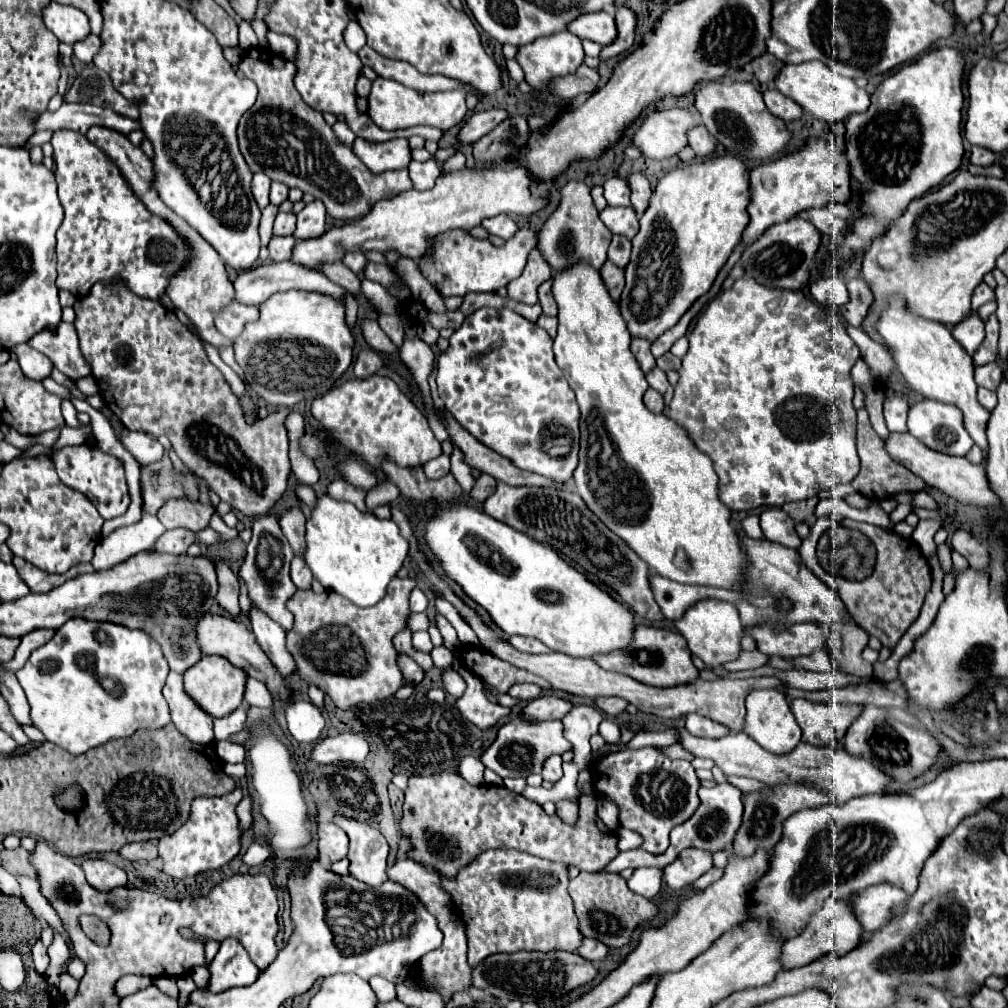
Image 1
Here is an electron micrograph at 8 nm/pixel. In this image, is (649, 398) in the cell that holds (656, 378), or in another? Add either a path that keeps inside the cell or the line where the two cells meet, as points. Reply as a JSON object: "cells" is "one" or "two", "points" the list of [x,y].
{"cells":"two","points":[[649,388],[656,389],[656,391],[659,391],[663,395],[665,401],[664,414]]}

